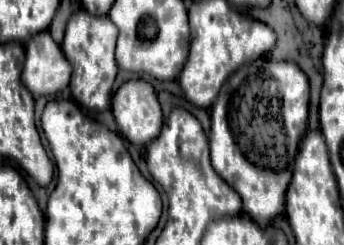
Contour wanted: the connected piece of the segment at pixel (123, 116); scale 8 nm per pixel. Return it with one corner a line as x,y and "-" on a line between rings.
130,79
118,87
112,99
118,133
134,145
146,145
162,127
162,109
154,87
144,79

